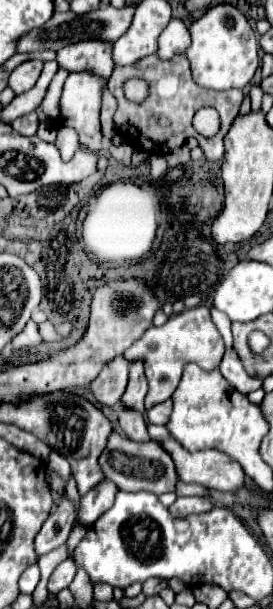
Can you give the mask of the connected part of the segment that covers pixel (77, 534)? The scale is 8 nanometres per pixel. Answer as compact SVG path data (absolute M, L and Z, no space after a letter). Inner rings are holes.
M77 525L76 528L72 529L72 531L68 537L68 540L66 542L69 557L72 556L74 549L79 544L80 540L82 540L82 538L84 538L87 531L88 531L87 528L84 528L83 526L80 526L80 525Z

